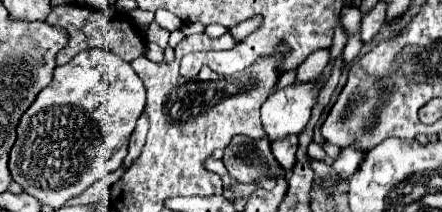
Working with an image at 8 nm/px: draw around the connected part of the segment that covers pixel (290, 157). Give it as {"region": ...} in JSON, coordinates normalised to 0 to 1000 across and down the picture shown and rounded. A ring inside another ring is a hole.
{"region":[[[654,637],[645,656],[627,656],[618,665],[613,703],[618,703],[618,731],[622,750],[636,769],[636,788],[645,788],[649,807],[663,788],[663,759],[667,759],[667,712],[672,712],[672,646],[667,637]]]}

